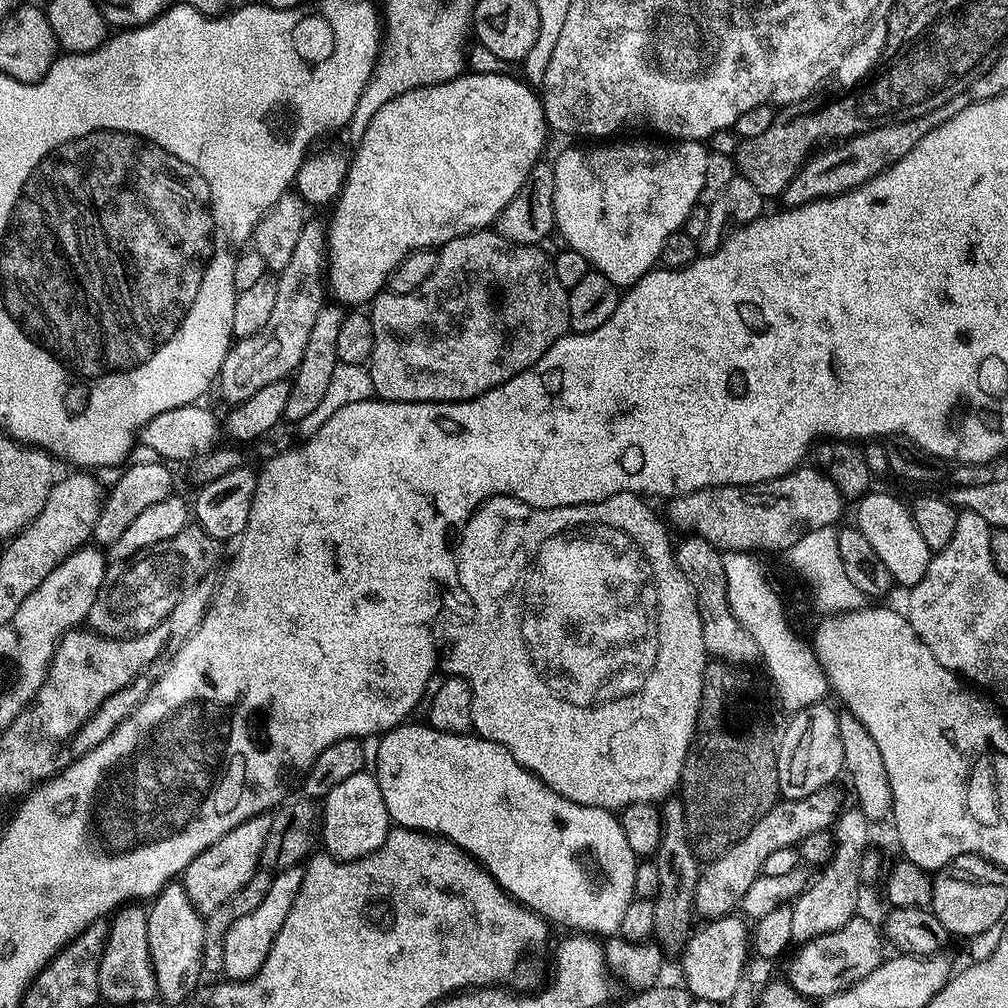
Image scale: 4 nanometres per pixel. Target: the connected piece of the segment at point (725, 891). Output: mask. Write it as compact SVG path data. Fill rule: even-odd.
M832 786L823 788L810 794L806 800L777 800L766 815L754 822L754 830L750 830L750 834L746 834L742 842L730 846L726 854L711 861L701 871L696 883L695 911L701 912L704 918L733 913L739 907L742 894L746 894L746 890L750 890L750 885L762 874L762 862L766 862L769 854L799 845L800 841L814 831L828 832L842 810L840 796L834 789Z

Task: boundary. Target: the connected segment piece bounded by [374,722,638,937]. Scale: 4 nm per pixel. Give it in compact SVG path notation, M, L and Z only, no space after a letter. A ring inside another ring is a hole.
M424 722L421 724L412 723L399 724L398 727L392 728L380 736L374 775L378 786L381 787L383 801L386 804L391 823L402 828L411 828L414 832L435 834L449 840L452 844L457 844L463 852L472 856L517 904L523 905L529 911L536 913L537 916L544 917L545 921L551 922L553 925L555 925L554 923L565 924L568 930L575 930L580 934L599 934L601 937L608 936L611 932L613 934L619 933L622 918L626 914L626 906L630 906L630 902L636 896L634 874L638 863L634 850L630 850L630 845L626 843L626 834L622 834L619 819L607 808L582 806L578 802L570 802L566 798L562 798L562 794L558 794L553 788L542 783L540 777L535 776L528 768L524 768L506 749L494 742L483 740L481 736L475 734L439 732Z

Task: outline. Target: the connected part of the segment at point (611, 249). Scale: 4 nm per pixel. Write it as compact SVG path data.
M682 140L679 142L660 142L664 144L612 144L616 142L604 142L601 148L564 148L560 157L554 160L554 206L556 214L556 228L564 235L563 243L567 247L578 250L582 258L588 260L589 265L595 271L600 272L617 288L624 290L638 283L645 274L657 267L662 254L662 242L670 238L670 234L681 231L686 222L690 210L700 200L700 191L706 182L706 158L709 149L699 140Z

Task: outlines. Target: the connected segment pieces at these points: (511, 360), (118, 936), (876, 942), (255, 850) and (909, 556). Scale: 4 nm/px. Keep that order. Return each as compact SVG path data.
M494 230L467 232L440 245L434 274L418 290L410 294L385 290L374 297L370 302L373 352L366 363L373 393L390 402L458 404L486 394L534 366L569 331L568 289L558 282L552 256L544 250L511 244Z
M132 902L127 906L121 907L119 911L111 917L108 925L108 938L104 942L104 953L100 959L100 994L105 1001L108 999L112 1004L128 1004L128 1006L134 1006L138 1002L146 1002L147 1000L157 999L158 996L156 990L156 974L152 969L152 954L150 952L150 946L148 945L148 913L143 907L140 909L137 904L139 903Z
M857 914L850 922L846 922L846 926L803 941L795 949L796 957L789 962L786 977L793 993L801 992L804 996L816 996L815 998L838 994L838 990L854 986L854 982L866 978L870 970L884 963L886 951L884 952L884 944L880 941L880 932L870 921L863 920L862 916Z
M268 814L251 816L246 822L234 826L234 830L222 834L218 842L202 850L202 854L198 854L198 858L194 858L194 862L184 868L182 883L192 904L200 913L218 910L218 906L222 906L222 902L226 902L230 894L238 894L238 890L242 890L242 886L250 882L250 878L261 867L260 855L270 832L271 820L272 817Z
M869 491L860 497L855 505L857 508L854 526L862 530L863 536L878 553L878 558L882 558L886 570L890 570L893 581L897 585L905 584L905 589L911 590L926 574L928 563L931 562L934 554L926 546L918 526L914 526L911 507L888 492L876 491Z

